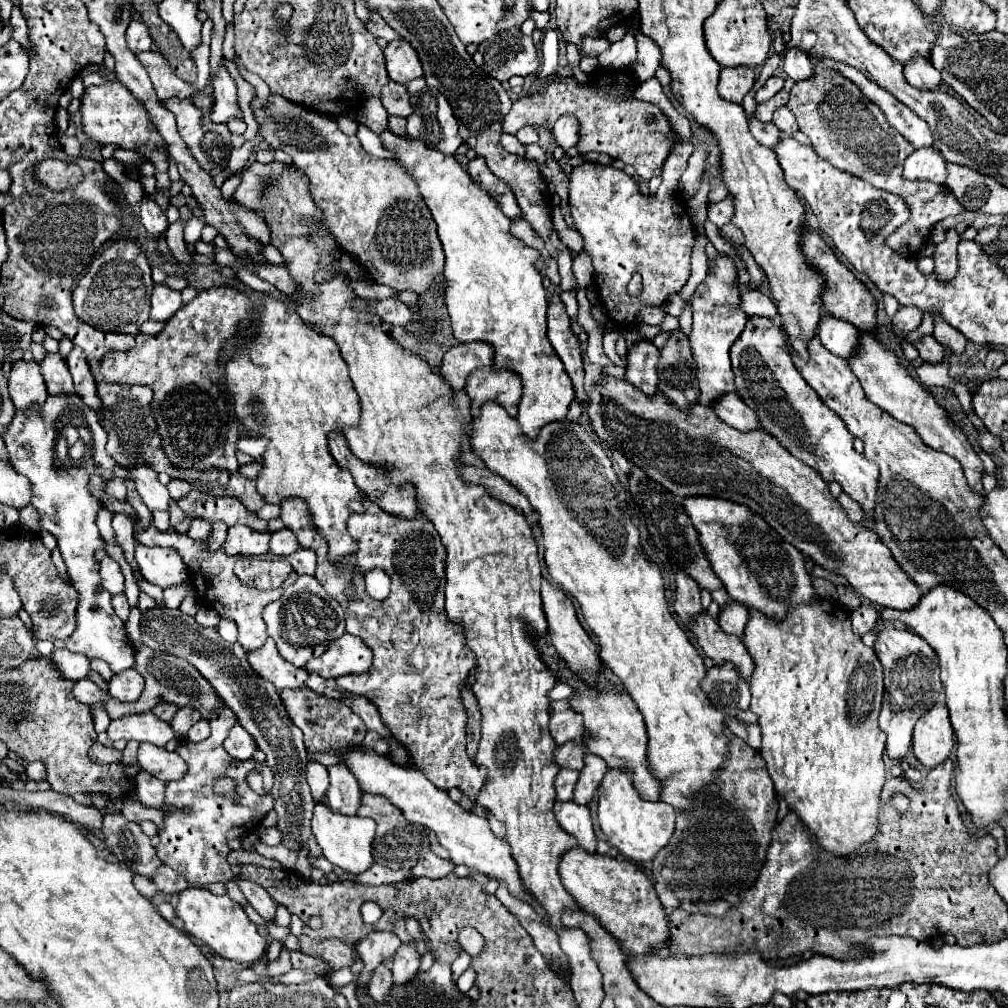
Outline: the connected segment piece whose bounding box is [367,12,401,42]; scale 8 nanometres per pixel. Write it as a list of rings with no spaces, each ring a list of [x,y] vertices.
[[[371,12],[371,22],[367,24],[367,30],[377,38],[385,38],[387,42],[393,42],[393,40],[401,38],[381,16],[375,16],[373,12]]]

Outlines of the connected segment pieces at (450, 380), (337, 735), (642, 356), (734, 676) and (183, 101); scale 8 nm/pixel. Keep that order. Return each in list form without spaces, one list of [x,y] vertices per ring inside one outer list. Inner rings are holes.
[[[483,342],[457,344],[445,352],[439,374],[453,392],[459,392],[463,390],[465,378],[477,368],[491,366],[491,360],[493,360],[493,348],[489,344]]]
[[[299,688],[299,690],[283,690],[281,700],[289,712],[289,718],[301,732],[305,734],[305,746],[309,752],[343,752],[351,746],[359,746],[363,742],[363,736],[367,734],[367,728],[347,708],[343,702],[319,696],[309,688]]]
[[[639,340],[633,344],[627,356],[627,374],[625,380],[631,382],[645,394],[655,394],[657,388],[657,360],[659,350],[649,340]]]
[[[727,662],[723,666],[713,666],[711,670],[707,670],[707,676],[703,678],[701,688],[709,696],[715,708],[735,716],[735,712],[747,710],[751,700],[749,688],[739,688],[741,684],[745,682],[741,680],[739,672],[731,662]]]
[[[205,86],[203,90],[193,92],[193,94],[187,98],[173,96],[175,100],[167,98],[167,100],[163,100],[161,104],[163,104],[169,112],[175,114],[179,132],[181,132],[183,140],[187,142],[187,148],[191,150],[191,154],[195,156],[195,160],[201,164],[201,168],[207,170],[207,172],[211,172],[213,176],[217,176],[217,174],[221,172],[221,168],[227,166],[229,156],[231,156],[231,150],[233,150],[233,146],[231,146],[231,132],[229,132],[227,124],[215,124],[215,122],[211,120],[211,108],[209,108],[209,110],[201,110],[201,108],[198,108],[194,104],[194,99],[201,98],[203,95],[208,95],[214,99],[213,88],[211,88],[211,86]]]

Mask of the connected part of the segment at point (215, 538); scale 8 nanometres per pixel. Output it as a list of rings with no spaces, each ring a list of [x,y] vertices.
[[[215,522],[213,532],[211,532],[211,548],[219,548],[225,542],[225,536],[227,536],[227,524]]]

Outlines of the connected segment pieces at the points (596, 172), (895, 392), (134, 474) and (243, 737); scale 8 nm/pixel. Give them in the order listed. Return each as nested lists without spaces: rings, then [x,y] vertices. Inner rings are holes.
[[[677,141],[667,157],[661,171],[662,182],[658,191],[653,195],[646,196],[637,190],[637,184],[629,174],[623,170],[611,168],[611,166],[601,166],[601,164],[591,164],[585,162],[577,168],[573,168],[569,176],[569,208],[571,216],[575,220],[577,232],[583,236],[583,250],[587,250],[593,258],[595,266],[595,286],[601,298],[601,304],[605,306],[609,318],[617,324],[625,324],[623,328],[633,328],[637,314],[643,306],[663,306],[669,294],[679,292],[689,276],[691,276],[691,250],[695,244],[695,234],[693,234],[693,224],[685,211],[685,204],[676,204],[683,201],[683,196],[677,196],[680,188],[680,178],[687,168],[687,163],[694,148],[689,141]],[[633,272],[643,274],[643,290],[639,296],[629,296],[627,294],[627,284],[633,276]]]
[[[861,332],[859,352],[855,352],[855,356],[851,356],[849,366],[855,372],[855,376],[859,378],[859,382],[863,386],[867,398],[875,406],[883,408],[883,412],[891,414],[895,420],[911,426],[929,448],[953,456],[963,466],[963,474],[965,474],[969,486],[975,492],[983,492],[981,476],[985,474],[985,468],[983,468],[983,462],[977,456],[977,452],[967,442],[967,436],[949,418],[949,414],[945,412],[945,408],[941,408],[935,402],[935,398],[915,378],[911,378],[911,374],[901,366],[899,358],[891,350],[883,348],[881,342],[871,332]]]
[[[135,464],[135,468],[131,466],[127,480],[135,484],[135,490],[139,492],[141,500],[147,504],[149,510],[167,510],[169,492],[147,464]]]
[[[235,724],[235,728],[231,730],[231,734],[227,736],[223,746],[225,746],[227,754],[235,760],[249,760],[257,748],[255,740],[243,730],[241,724]]]

